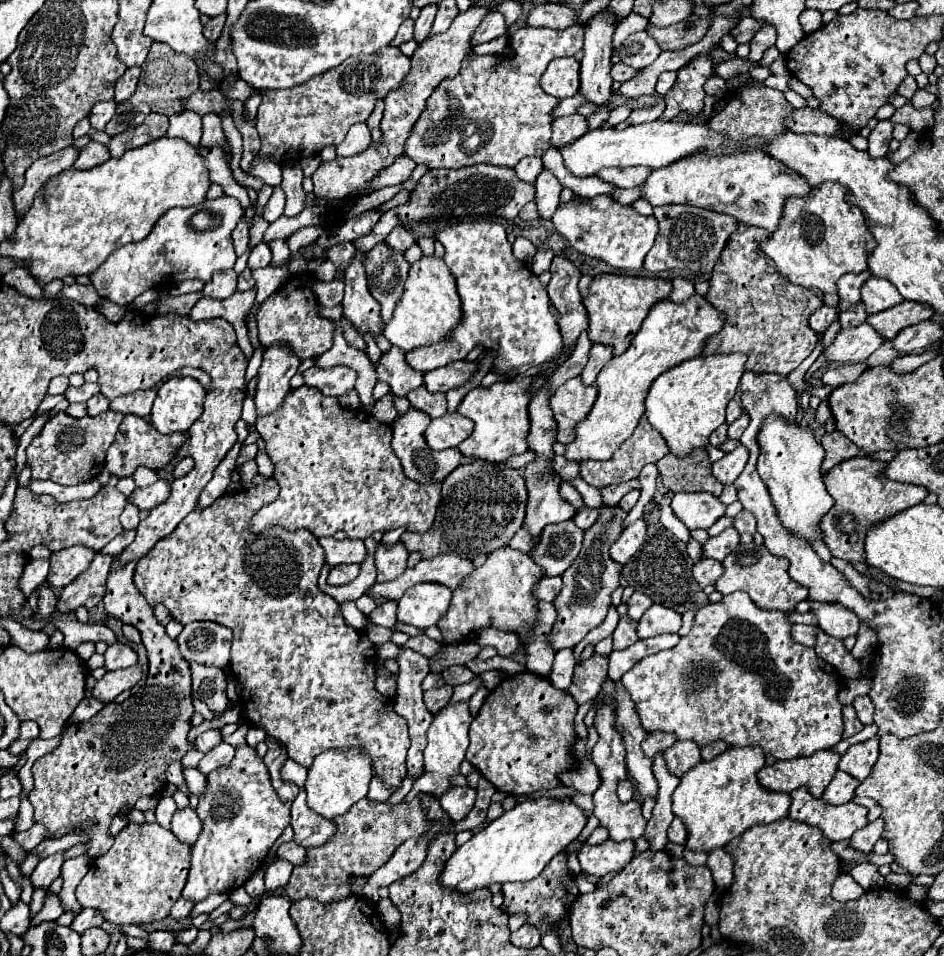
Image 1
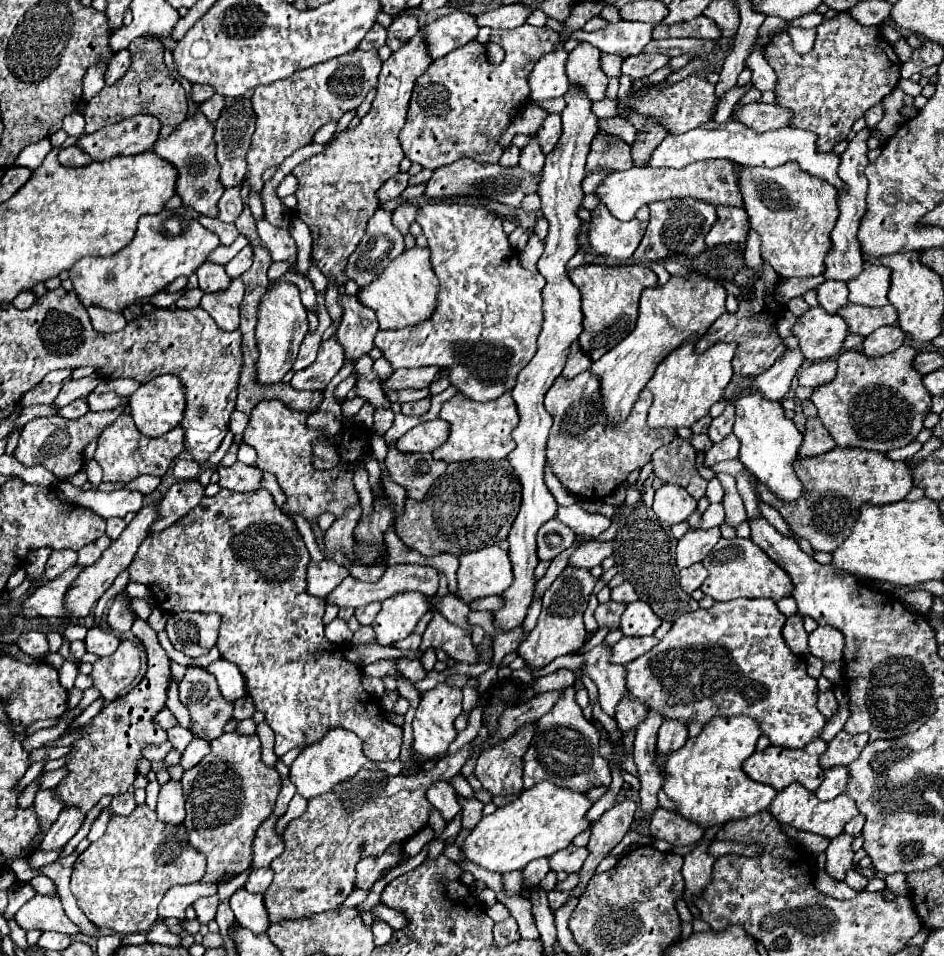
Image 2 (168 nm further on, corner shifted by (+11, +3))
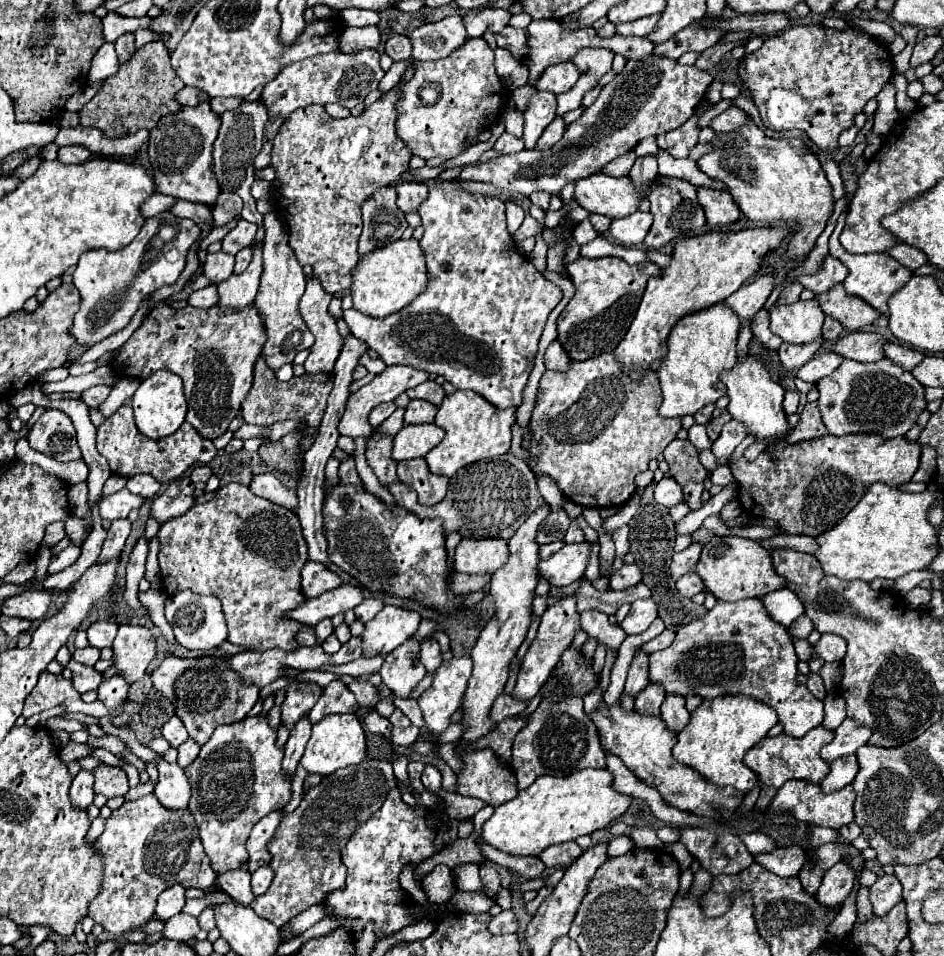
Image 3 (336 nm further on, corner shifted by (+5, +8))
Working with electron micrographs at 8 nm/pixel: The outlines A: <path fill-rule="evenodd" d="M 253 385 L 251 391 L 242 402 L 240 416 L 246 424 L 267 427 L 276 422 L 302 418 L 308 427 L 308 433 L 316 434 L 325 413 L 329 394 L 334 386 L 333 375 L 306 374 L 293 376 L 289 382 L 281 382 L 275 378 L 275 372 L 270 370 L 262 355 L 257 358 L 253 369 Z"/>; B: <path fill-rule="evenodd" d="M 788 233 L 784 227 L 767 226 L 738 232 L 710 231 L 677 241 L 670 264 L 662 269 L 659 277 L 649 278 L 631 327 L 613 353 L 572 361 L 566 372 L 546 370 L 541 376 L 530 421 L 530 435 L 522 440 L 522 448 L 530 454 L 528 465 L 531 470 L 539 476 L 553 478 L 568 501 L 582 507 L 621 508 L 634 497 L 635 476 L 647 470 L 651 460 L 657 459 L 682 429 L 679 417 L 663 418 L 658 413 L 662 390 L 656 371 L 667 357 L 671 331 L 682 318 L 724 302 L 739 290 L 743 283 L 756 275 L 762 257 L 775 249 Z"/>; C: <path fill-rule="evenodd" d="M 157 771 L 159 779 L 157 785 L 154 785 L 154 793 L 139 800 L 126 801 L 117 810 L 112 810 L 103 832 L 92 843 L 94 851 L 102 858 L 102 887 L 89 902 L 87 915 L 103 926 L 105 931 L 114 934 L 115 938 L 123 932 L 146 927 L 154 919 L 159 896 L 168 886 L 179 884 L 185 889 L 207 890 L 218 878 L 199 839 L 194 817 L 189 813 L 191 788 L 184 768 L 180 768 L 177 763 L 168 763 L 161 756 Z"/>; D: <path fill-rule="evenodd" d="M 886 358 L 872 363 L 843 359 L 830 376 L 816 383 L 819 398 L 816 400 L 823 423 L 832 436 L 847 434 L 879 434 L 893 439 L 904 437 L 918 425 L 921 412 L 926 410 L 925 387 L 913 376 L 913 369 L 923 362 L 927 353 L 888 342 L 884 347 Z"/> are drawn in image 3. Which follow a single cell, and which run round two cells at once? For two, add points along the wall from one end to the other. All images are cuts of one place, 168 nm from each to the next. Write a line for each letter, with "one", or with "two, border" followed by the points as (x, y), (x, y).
A: one
B: two, border (613, 353), (614, 359), (632, 378), (638, 378), (647, 370), (655, 371)
C: two, border (154, 793), (155, 797), (169, 809), (187, 809)
D: two, border (886, 357), (899, 365), (911, 371)

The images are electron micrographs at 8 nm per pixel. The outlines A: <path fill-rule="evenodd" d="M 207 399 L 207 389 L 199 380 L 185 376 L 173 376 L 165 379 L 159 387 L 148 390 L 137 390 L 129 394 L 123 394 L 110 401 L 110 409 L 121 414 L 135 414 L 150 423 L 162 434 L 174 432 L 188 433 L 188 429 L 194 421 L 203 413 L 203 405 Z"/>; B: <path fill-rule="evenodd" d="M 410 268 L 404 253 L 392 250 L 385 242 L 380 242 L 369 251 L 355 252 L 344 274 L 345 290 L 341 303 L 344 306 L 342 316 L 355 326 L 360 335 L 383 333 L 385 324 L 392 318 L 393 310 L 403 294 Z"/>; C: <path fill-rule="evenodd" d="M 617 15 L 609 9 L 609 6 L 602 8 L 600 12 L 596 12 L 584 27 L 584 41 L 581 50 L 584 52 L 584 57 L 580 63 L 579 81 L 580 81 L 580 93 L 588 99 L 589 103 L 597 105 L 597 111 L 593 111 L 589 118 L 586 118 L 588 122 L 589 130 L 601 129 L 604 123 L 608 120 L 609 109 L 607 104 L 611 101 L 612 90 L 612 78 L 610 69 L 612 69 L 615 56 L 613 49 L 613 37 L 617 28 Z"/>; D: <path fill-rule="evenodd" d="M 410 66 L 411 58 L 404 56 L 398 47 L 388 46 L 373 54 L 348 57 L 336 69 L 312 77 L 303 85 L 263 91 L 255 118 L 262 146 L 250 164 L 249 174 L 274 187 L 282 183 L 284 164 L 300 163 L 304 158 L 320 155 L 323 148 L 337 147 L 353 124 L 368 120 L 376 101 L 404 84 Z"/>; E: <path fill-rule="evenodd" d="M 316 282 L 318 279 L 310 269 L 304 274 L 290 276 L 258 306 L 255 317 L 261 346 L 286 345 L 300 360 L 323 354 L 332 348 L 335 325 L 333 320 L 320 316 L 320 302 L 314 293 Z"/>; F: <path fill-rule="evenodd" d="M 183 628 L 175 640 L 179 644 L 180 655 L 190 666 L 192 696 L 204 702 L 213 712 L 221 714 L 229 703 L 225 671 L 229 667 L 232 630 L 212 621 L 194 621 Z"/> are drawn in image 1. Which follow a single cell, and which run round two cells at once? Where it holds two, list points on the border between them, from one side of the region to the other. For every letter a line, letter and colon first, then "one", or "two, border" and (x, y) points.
A: two, border (156, 388), (156, 395), (149, 412), (150, 419)
B: two, border (367, 251), (364, 255), (364, 268), (368, 292), (379, 306), (379, 317), (384, 325)
C: one
D: two, border (258, 155), (273, 157), (282, 165)
E: one
F: two, border (189, 663), (195, 661), (208, 666), (222, 667), (225, 670)

